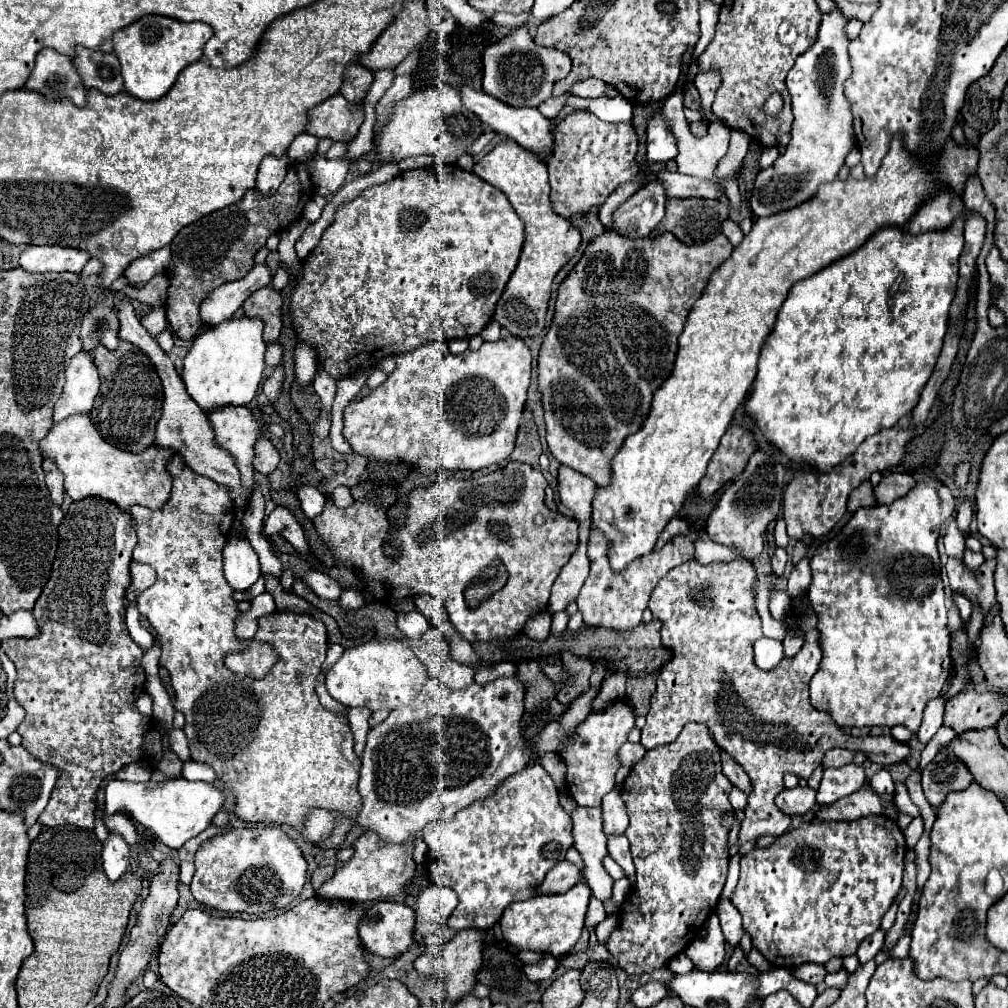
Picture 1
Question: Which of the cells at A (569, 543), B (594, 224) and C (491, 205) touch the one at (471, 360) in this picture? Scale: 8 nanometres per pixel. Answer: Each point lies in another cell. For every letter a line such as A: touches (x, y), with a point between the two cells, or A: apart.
A: touches (498, 467)
B: apart
C: touches (422, 344)

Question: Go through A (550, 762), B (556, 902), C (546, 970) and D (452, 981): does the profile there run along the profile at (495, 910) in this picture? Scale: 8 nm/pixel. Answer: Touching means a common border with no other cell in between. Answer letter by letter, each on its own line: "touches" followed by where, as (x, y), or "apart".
A: touches (550, 777)
B: touches (512, 903)
C: apart
D: touches (469, 928)

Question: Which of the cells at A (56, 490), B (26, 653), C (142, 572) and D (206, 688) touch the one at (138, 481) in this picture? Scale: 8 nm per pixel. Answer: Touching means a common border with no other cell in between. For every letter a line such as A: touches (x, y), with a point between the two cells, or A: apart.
A: touches (59, 469)
B: touches (104, 500)
C: apart
D: touches (169, 494)

